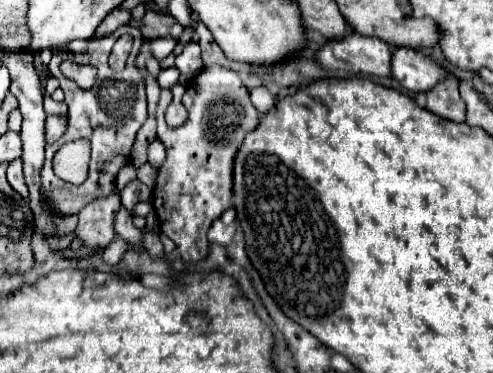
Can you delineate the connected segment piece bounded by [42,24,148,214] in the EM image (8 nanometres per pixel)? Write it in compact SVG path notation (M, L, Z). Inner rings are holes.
M122 26L112 34L106 34L102 38L94 38L88 48L84 52L70 52L68 48L58 48L60 54L54 54L50 64L48 64L48 72L52 76L56 76L60 80L60 86L66 94L66 104L68 104L68 128L62 134L62 138L58 142L54 142L52 146L46 146L46 164L42 168L42 192L50 204L50 208L54 208L58 214L78 214L86 204L90 204L94 198L98 196L110 196L112 188L114 188L114 180L116 174L122 166L126 166L130 162L130 150L136 138L136 132L140 130L140 126L146 122L148 118L148 110L146 110L146 92L144 92L144 74L136 68L136 56L140 54L140 46L142 46L144 38L140 34L140 30L132 28L132 26ZM122 34L130 34L134 38L134 50L128 58L128 64L122 72L114 72L108 66L108 56L110 50L114 46L114 42L122 36ZM64 58L70 58L78 64L88 64L94 66L98 70L98 78L94 82L94 86L90 90L82 90L78 86L74 86L72 82L66 84L68 80L64 80L64 74L60 72L60 62ZM76 138L88 138L90 140L90 172L84 184L80 186L72 186L64 180L60 180L54 172L52 172L52 158L58 152L58 148L66 142L72 142Z

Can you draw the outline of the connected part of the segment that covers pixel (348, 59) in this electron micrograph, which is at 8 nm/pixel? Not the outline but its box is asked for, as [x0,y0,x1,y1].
[318,32,392,78]

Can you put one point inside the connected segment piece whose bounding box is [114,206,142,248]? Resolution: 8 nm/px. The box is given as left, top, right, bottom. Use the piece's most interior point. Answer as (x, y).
(123, 226)

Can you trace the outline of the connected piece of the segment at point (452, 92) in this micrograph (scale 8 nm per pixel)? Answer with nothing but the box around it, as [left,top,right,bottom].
[426,74,466,122]

